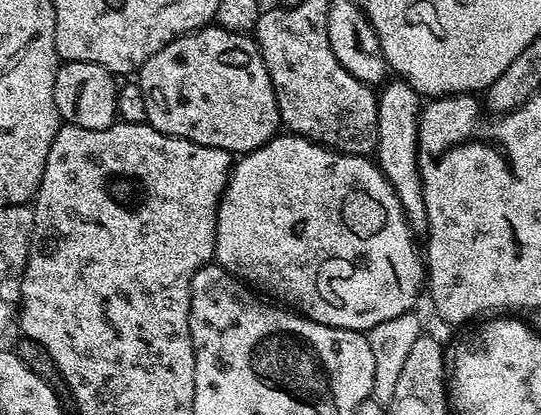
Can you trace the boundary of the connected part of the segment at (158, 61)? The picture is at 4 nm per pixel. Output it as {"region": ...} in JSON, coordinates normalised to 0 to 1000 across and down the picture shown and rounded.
{"region":[[[399,60],[351,75],[348,84],[335,84],[294,118],[294,128],[261,159],[257,198],[264,214],[264,243],[272,251],[268,294],[275,304],[303,325],[412,359],[433,378],[494,349],[494,340],[506,335],[523,306],[494,157],[486,157],[482,120],[466,82],[427,80]]]}

